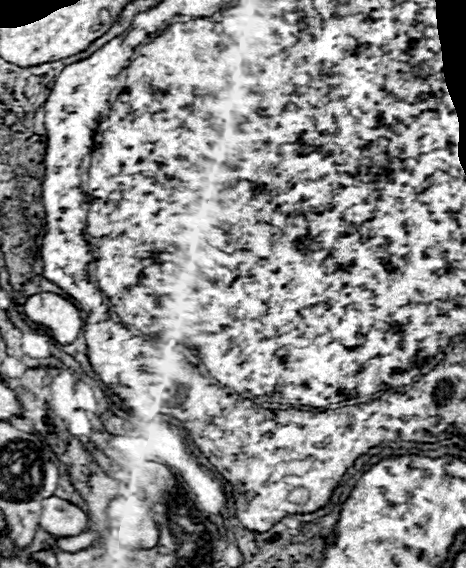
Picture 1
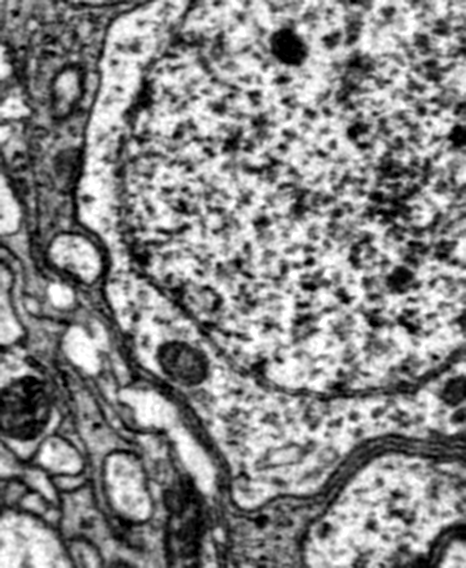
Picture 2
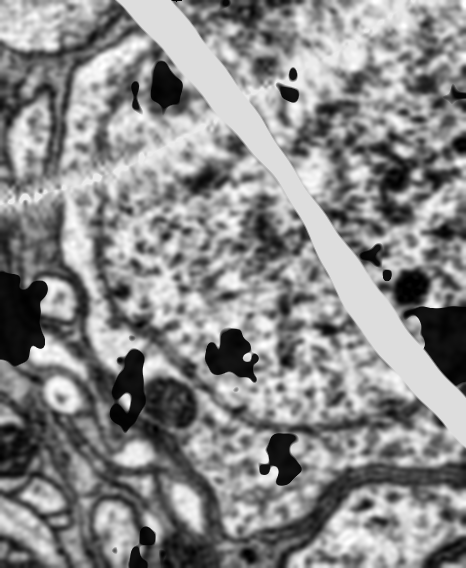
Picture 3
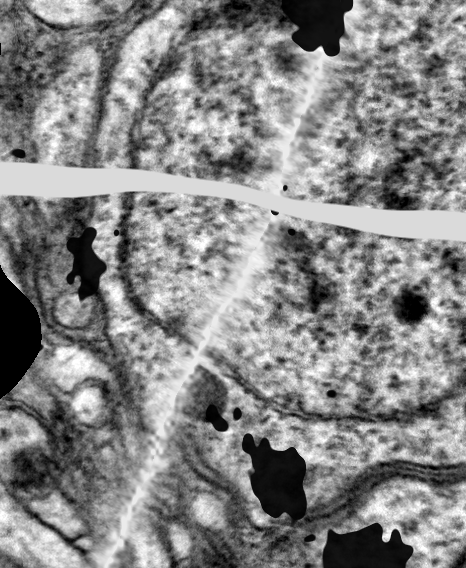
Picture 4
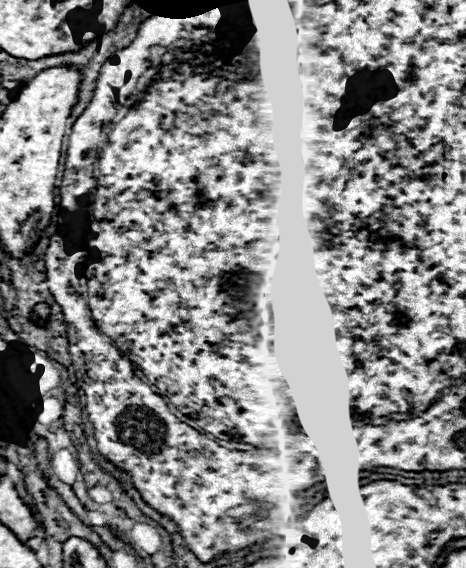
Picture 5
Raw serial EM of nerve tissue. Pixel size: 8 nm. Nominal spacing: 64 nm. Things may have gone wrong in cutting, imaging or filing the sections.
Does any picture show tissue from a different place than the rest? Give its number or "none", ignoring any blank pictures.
none

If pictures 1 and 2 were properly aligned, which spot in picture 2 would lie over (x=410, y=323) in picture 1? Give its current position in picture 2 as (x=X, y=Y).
(x=427, y=323)

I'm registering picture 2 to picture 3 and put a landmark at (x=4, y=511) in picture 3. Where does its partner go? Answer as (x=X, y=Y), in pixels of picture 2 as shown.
(x=13, y=469)

